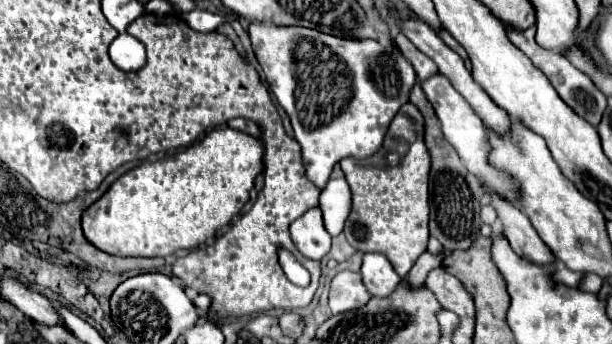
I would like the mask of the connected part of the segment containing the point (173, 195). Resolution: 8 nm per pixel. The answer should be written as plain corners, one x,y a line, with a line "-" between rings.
219,127
219,129
213,129
207,137
203,137
199,143
171,155
171,157
165,157
161,161
145,161
143,165
127,171
125,175
121,175
111,187
109,191
99,199
95,201
89,209
85,209
83,213
83,233
85,237
97,245
101,251
105,253
113,253
113,255
121,255
121,257
167,257
171,255
173,251
177,249
193,249
201,243
205,243
209,237
215,235
215,231
223,225
229,225
231,219
245,207
245,203
249,201
249,191
253,189
255,185
255,177
263,171
263,141
257,139
257,137
251,137
243,131
237,131
237,129
231,129
231,127

